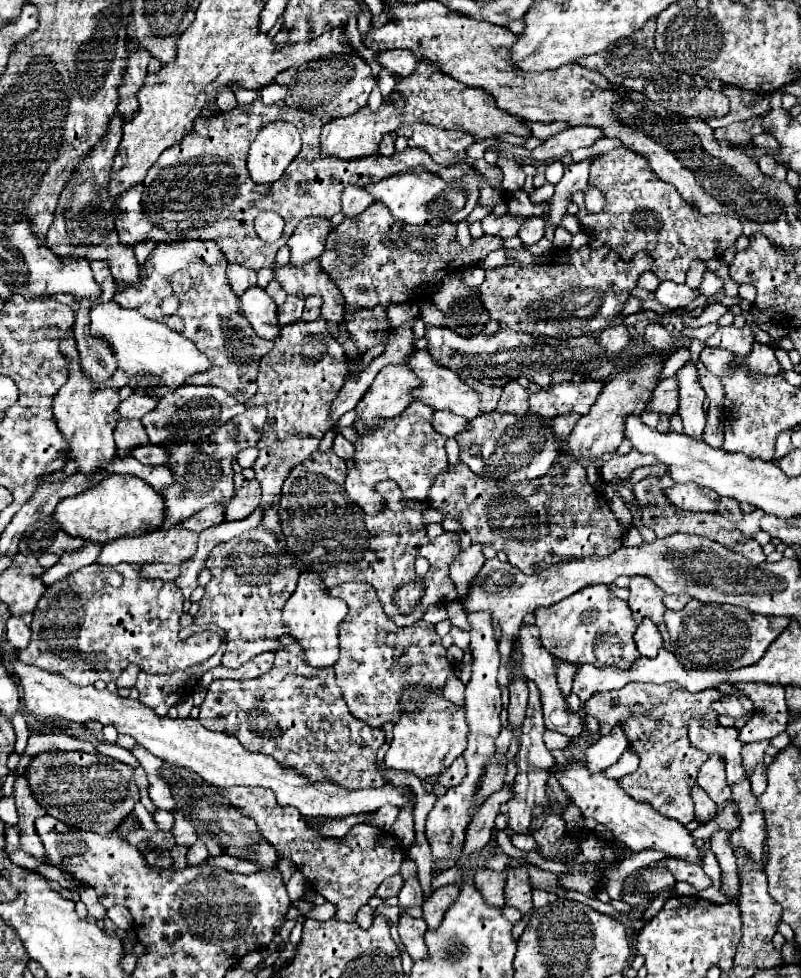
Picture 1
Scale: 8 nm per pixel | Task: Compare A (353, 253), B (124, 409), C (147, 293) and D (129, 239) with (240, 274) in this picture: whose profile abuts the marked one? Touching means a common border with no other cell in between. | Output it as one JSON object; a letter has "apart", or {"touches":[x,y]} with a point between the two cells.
{"A":"apart","B":"apart","C":{"touches":[228,283]},"D":{"touches":[243,265]}}

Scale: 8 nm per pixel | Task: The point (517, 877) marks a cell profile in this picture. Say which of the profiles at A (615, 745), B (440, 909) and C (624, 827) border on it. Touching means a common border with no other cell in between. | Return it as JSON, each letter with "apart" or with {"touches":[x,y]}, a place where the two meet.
{"A":"apart","B":"apart","C":"apart"}

